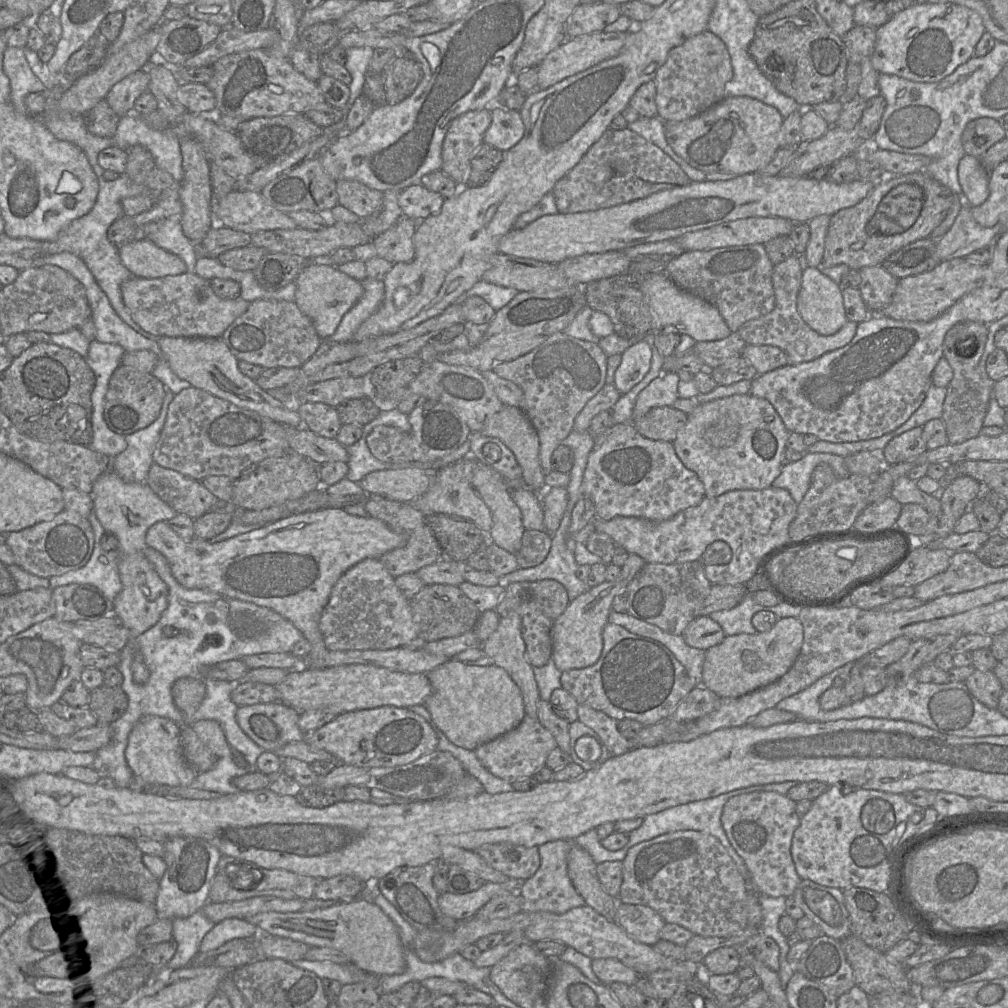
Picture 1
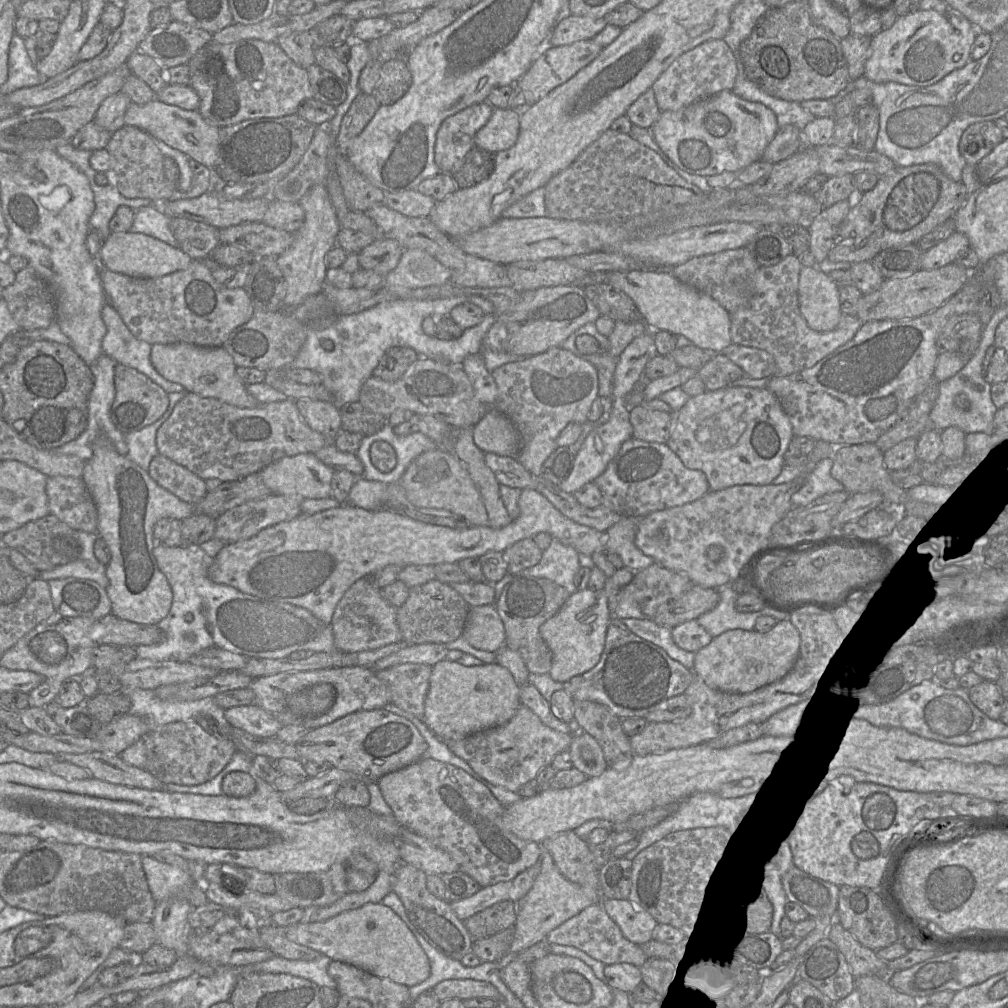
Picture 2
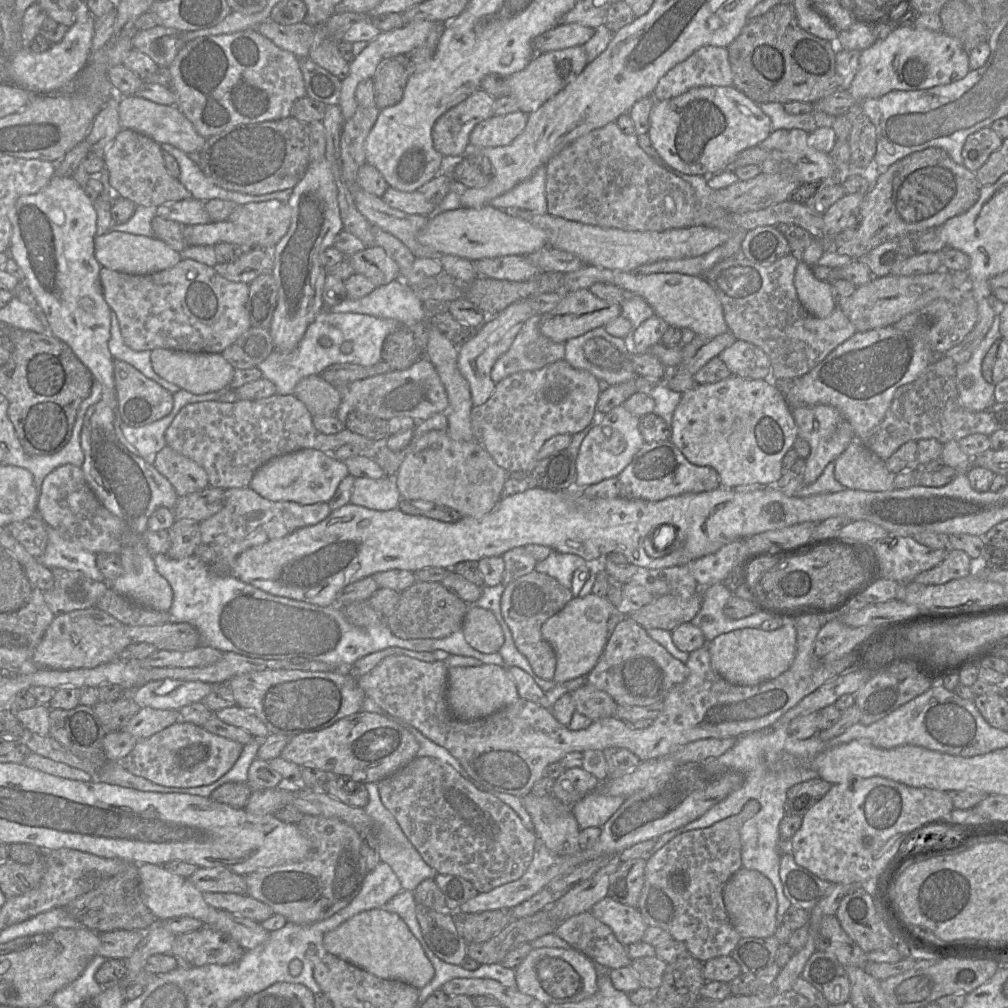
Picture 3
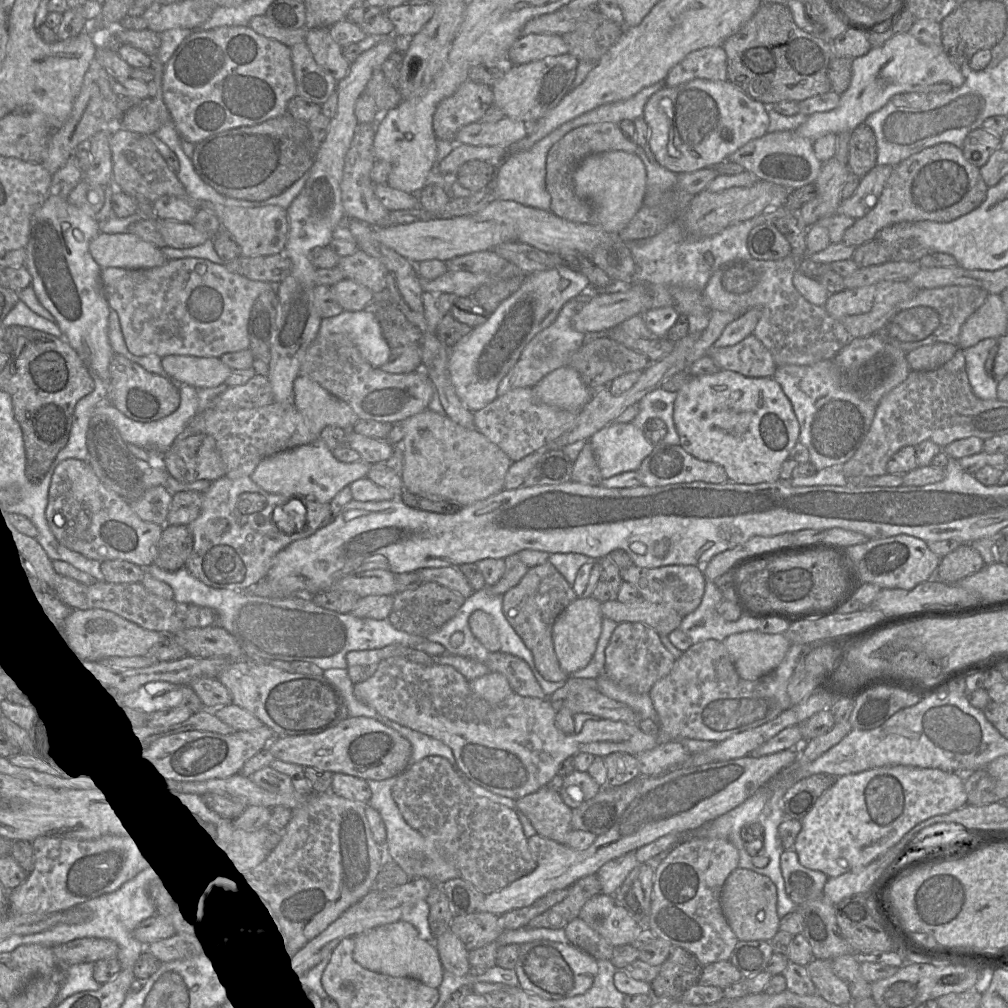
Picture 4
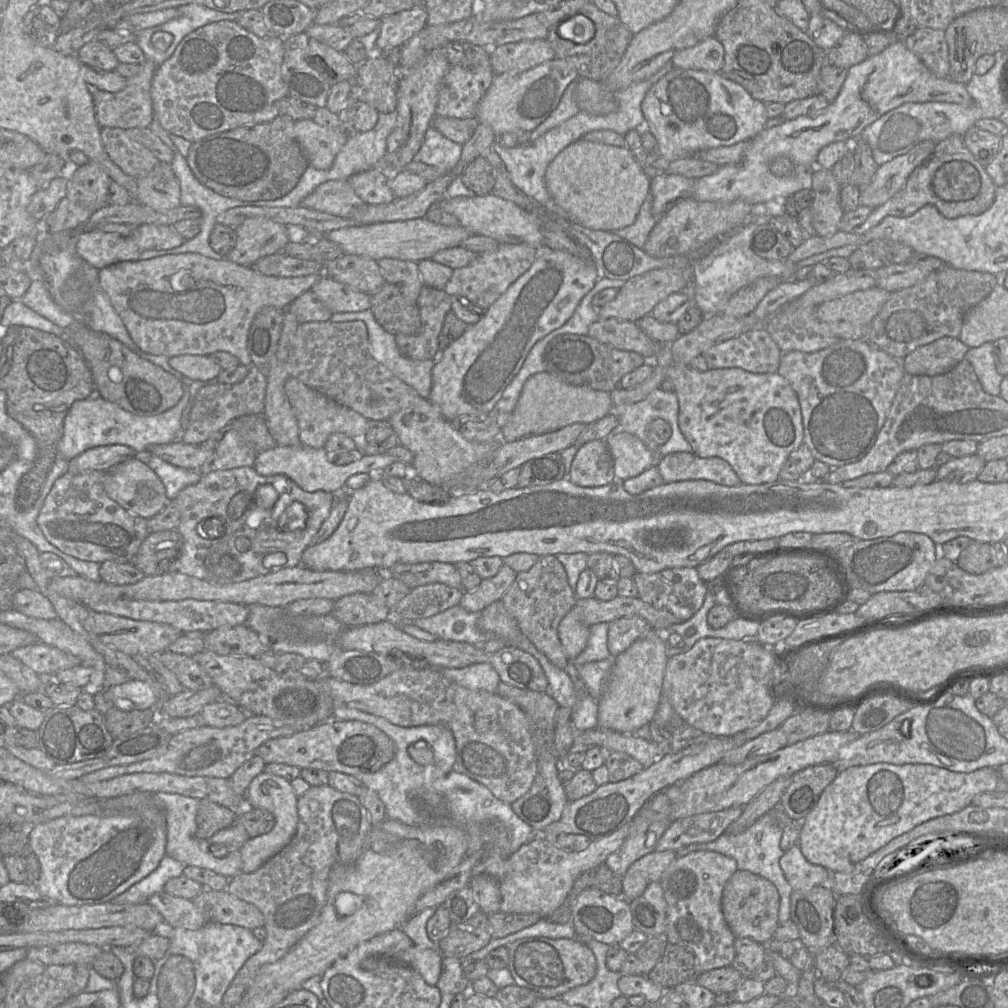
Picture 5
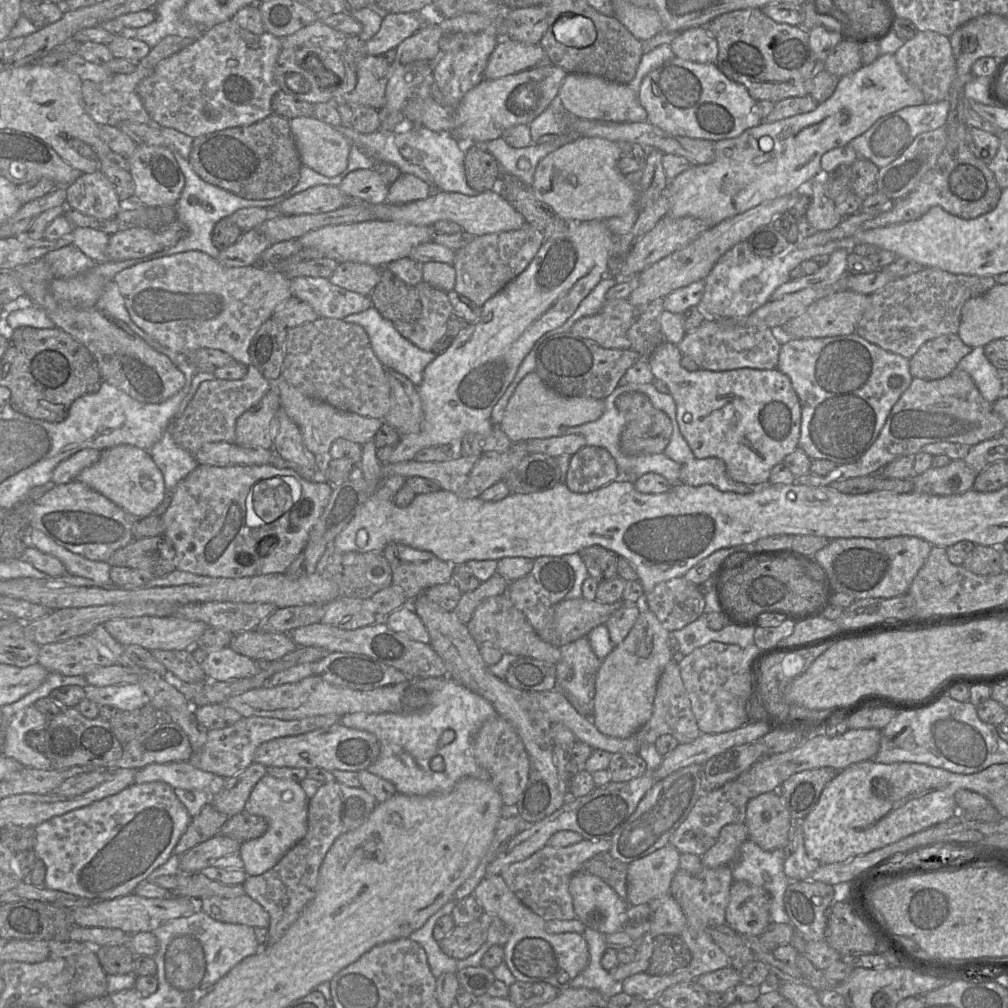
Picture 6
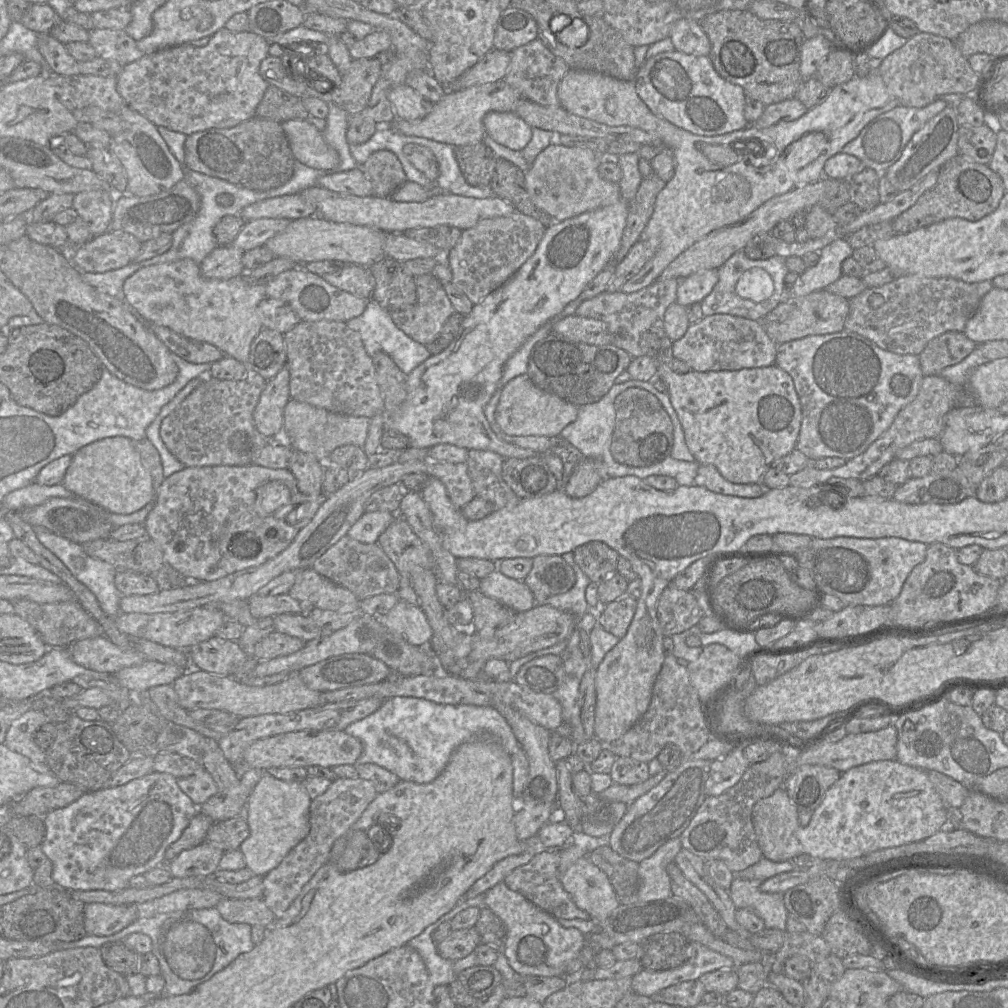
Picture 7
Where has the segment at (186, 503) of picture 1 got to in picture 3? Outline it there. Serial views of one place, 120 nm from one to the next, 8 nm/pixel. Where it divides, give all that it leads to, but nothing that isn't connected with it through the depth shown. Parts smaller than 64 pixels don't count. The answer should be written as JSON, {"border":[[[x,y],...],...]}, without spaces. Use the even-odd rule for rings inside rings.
{"border":[[[169,446],[160,450],[154,467],[171,483],[178,496],[185,496],[209,487],[204,468]]]}

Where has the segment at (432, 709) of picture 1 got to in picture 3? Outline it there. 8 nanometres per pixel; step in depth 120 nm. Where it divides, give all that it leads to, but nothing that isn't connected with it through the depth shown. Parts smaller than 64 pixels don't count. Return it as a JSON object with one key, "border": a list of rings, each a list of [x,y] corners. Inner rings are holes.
{"border":[[[505,666],[448,667],[447,704],[451,714],[463,721],[487,717],[519,699],[516,684]]]}

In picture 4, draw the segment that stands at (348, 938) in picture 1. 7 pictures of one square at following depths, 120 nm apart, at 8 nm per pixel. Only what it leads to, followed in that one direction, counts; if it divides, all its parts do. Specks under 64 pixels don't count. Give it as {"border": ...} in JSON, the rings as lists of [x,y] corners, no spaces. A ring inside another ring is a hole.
{"border":[[[398,921],[376,927],[354,937],[353,960],[361,967],[392,977],[411,977],[438,988],[443,978],[443,966],[435,944],[420,938],[410,923]]]}

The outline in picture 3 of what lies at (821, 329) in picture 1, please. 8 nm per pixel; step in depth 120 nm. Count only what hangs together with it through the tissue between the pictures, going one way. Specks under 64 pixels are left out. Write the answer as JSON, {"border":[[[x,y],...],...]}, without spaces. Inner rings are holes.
{"border":[[[802,261],[797,264],[795,270],[794,286],[800,303],[813,317],[826,318],[836,309],[831,285],[818,280],[811,267]]]}

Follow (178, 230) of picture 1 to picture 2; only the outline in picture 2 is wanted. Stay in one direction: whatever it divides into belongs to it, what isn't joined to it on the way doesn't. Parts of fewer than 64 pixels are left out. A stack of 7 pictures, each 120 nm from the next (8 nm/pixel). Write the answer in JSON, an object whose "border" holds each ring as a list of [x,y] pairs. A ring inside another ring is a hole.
{"border":[[[151,204],[135,211],[134,221],[128,232],[142,233],[178,247],[170,229],[170,221],[171,217],[162,211],[160,204]]]}

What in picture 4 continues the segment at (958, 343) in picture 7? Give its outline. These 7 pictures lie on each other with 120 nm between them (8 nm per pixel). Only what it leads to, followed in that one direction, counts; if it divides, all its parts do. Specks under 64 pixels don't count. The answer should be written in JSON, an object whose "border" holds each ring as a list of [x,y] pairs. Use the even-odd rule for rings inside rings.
{"border":[[[938,342],[914,349],[906,357],[911,371],[932,371],[948,362],[958,349],[957,345]]]}

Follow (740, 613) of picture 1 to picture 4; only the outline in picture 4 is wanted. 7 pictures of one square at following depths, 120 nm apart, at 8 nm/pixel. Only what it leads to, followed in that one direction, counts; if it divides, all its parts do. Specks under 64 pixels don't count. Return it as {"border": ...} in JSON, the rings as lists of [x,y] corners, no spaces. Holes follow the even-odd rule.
{"border":[[[706,580],[699,607],[684,616],[678,628],[689,637],[692,644],[708,639],[723,642],[732,634],[758,630],[761,620],[744,614],[737,621],[724,620],[717,613],[717,606],[722,600],[722,591],[713,581]]]}

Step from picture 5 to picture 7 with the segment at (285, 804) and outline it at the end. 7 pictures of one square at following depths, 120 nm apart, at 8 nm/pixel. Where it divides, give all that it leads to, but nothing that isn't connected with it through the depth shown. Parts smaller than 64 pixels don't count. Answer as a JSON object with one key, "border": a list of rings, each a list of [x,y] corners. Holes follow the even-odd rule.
{"border":[[[267,773],[262,775],[248,799],[243,814],[250,835],[239,847],[246,868],[255,876],[265,876],[275,869],[288,853],[308,836],[311,801],[301,783],[279,780]]]}

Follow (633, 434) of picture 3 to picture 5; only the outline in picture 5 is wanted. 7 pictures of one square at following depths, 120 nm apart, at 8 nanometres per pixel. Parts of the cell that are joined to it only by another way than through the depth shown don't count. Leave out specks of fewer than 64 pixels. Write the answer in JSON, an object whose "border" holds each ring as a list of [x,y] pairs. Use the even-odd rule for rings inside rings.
{"border":[[[621,432],[609,435],[606,444],[613,458],[616,480],[636,477],[657,465],[657,456],[633,434]]]}

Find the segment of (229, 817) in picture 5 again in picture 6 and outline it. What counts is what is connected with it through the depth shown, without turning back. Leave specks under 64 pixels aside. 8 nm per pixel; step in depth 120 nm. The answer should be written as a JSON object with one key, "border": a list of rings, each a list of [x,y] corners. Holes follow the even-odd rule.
{"border":[[[211,803],[206,804],[201,811],[191,818],[186,830],[175,846],[173,853],[181,855],[218,833],[228,820],[228,816],[217,811]]]}

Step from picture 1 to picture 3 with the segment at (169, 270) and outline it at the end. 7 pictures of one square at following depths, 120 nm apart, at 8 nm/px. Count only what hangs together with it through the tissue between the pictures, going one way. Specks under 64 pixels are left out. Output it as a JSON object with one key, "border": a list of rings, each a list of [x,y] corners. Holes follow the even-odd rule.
{"border":[[[108,231],[94,240],[94,255],[101,267],[131,275],[145,275],[174,267],[182,258],[179,252],[157,238]]]}

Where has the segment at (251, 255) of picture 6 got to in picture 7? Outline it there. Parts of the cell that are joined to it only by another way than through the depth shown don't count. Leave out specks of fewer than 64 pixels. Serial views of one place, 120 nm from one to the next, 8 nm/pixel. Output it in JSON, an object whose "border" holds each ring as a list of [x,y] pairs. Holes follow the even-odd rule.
{"border":[[[228,246],[215,248],[201,263],[203,277],[215,280],[227,280],[244,274],[242,263],[244,251]]]}

